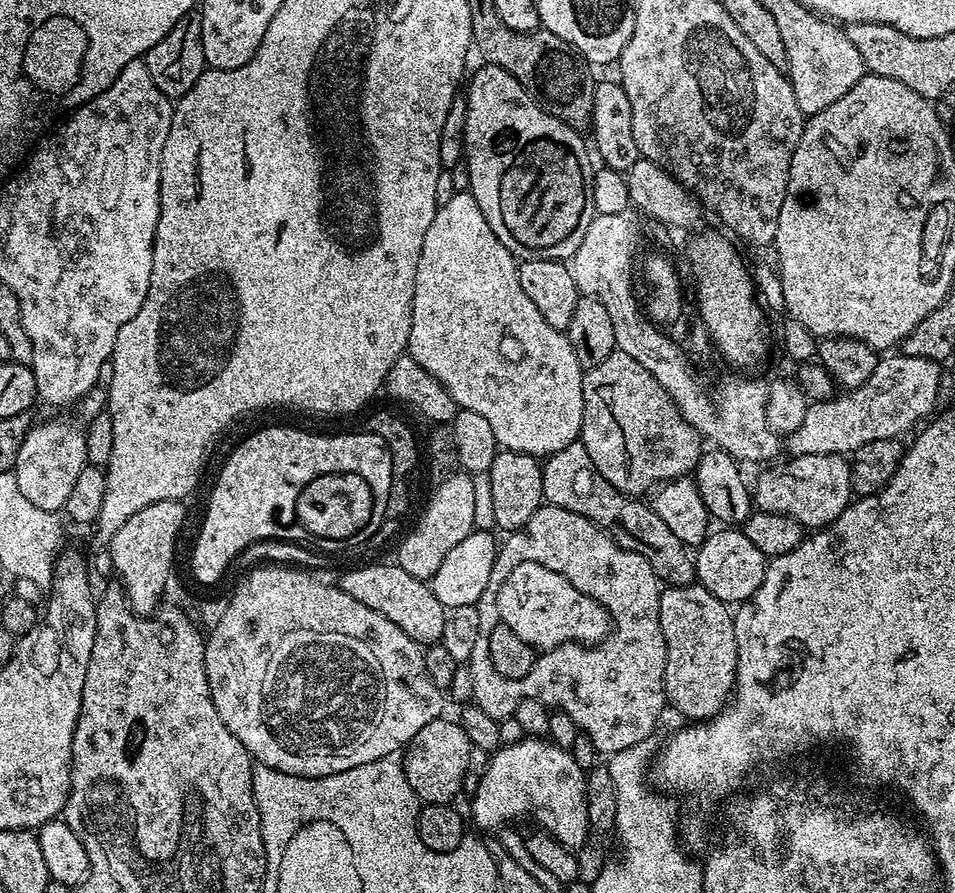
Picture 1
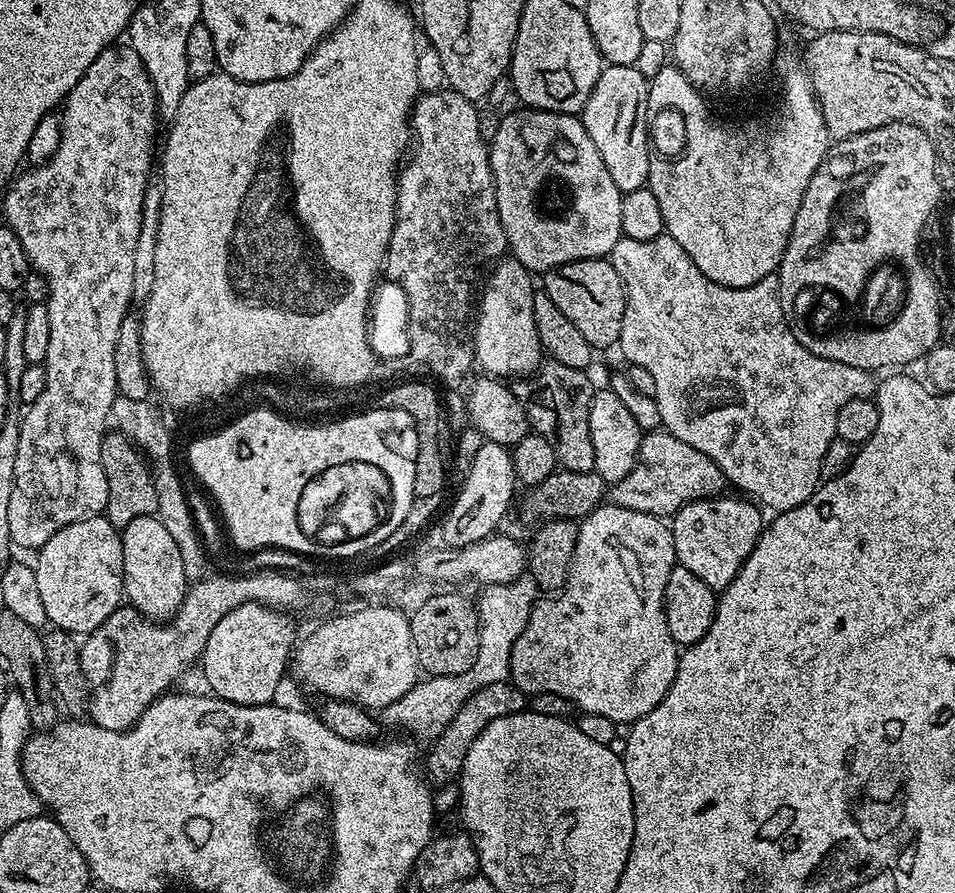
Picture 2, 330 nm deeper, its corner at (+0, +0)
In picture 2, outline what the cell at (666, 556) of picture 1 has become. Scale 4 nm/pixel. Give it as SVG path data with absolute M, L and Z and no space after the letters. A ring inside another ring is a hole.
M549 359L541 363L535 372L517 379L511 385L513 394L526 405L533 421L553 420L556 423L550 431L550 439L556 451L556 463L565 472L591 472L594 469L594 442L590 442L590 402L594 387L588 374L585 369L562 366L557 360Z

